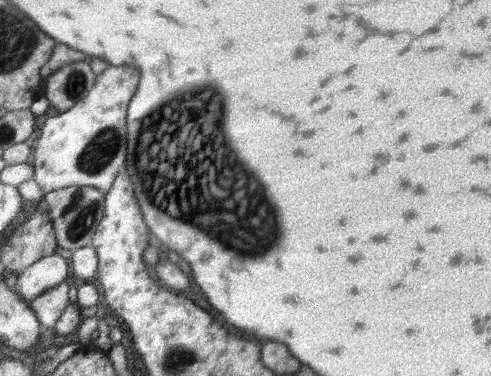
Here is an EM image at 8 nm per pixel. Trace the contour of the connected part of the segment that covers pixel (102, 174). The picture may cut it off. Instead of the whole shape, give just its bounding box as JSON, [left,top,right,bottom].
[33,65,139,194]

